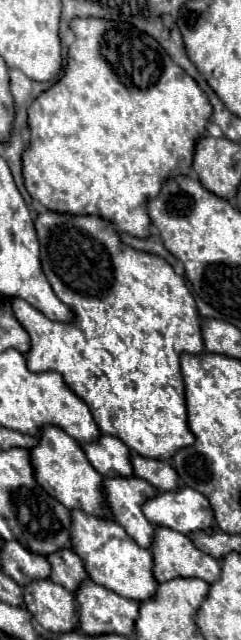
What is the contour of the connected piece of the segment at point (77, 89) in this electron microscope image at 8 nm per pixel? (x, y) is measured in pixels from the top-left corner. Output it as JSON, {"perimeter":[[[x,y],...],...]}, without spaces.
{"perimeter":[[[77,17],[71,21],[71,31],[75,33],[75,41],[69,45],[67,51],[67,69],[65,75],[55,81],[47,91],[43,91],[27,109],[29,115],[29,131],[31,141],[27,149],[23,151],[23,181],[25,189],[33,199],[37,199],[47,209],[57,209],[59,213],[73,213],[73,215],[99,215],[103,219],[109,219],[117,225],[119,231],[135,235],[135,237],[147,237],[151,229],[151,219],[147,215],[147,201],[153,199],[163,181],[169,177],[187,173],[193,163],[193,147],[197,139],[205,133],[205,123],[211,117],[211,105],[205,93],[199,89],[199,85],[179,67],[171,61],[171,57],[165,53],[165,49],[147,33],[139,31],[137,27],[121,21],[111,19],[97,19],[97,17]]]}

